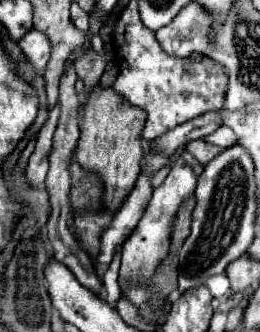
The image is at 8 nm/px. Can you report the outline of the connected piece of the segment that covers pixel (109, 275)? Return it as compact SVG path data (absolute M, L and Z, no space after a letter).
M117 247L115 249L115 255L113 255L113 263L107 265L107 269L103 271L103 285L105 285L105 301L115 309L115 303L117 299L121 297L121 289L119 289L119 283L117 283L117 273L119 273L119 253L121 249Z

